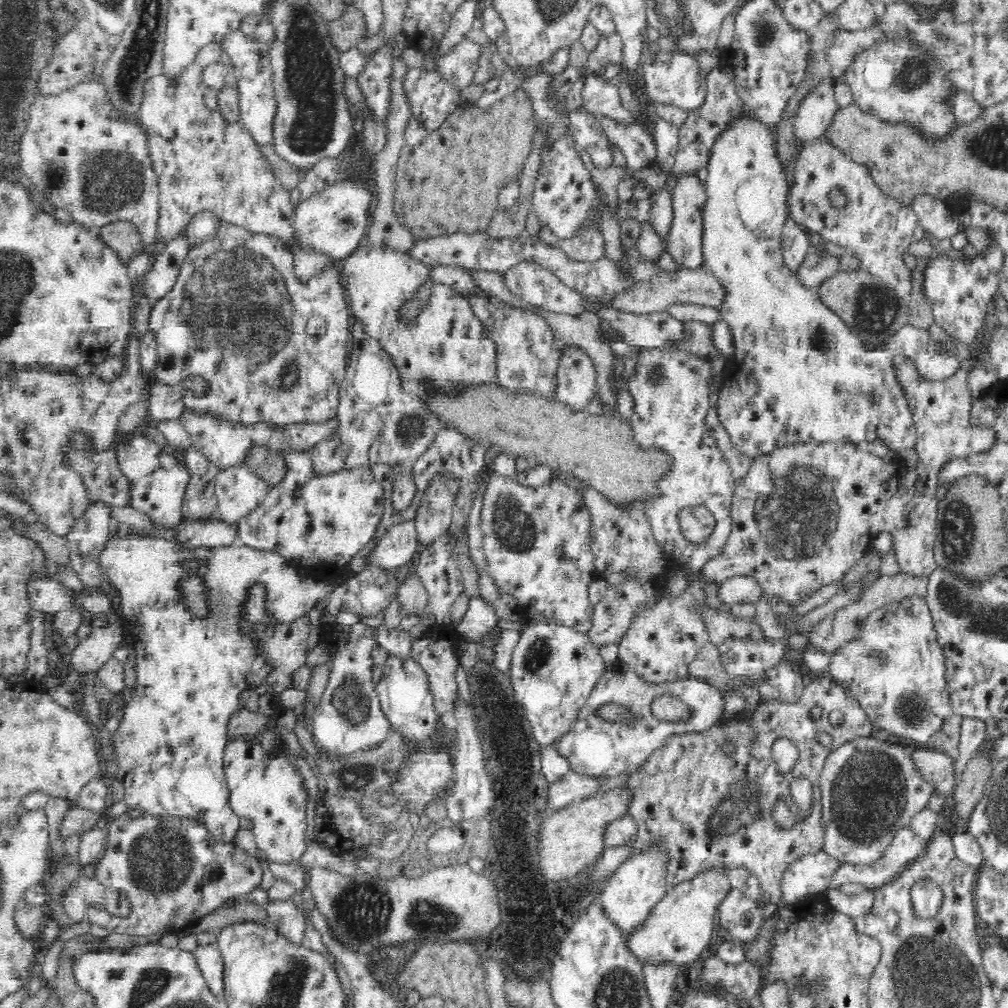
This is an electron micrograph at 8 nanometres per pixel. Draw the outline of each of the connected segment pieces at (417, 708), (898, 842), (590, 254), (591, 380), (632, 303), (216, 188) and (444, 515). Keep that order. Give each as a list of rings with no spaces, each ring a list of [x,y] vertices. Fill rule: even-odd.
[[[391,652],[387,653],[381,679],[378,684],[375,684],[382,710],[394,729],[399,730],[408,739],[422,742],[426,736],[432,734],[435,723],[440,722],[437,721],[434,709],[432,709],[432,693],[428,689],[426,673],[408,655],[398,656]]]
[[[906,827],[897,830],[892,836],[892,840],[888,842],[888,846],[882,850],[880,858],[870,863],[846,863],[839,868],[834,879],[832,879],[830,888],[836,889],[836,886],[845,883],[852,883],[854,886],[859,886],[863,890],[871,890],[883,887],[885,884],[896,880],[914,861],[918,860],[922,854],[924,843],[921,838],[914,833],[911,827]]]
[[[592,182],[594,195],[596,195],[596,204],[592,209],[592,218],[584,220],[580,224],[572,237],[560,238],[554,234],[554,230],[545,222],[540,223],[540,232],[537,235],[540,240],[548,244],[557,244],[561,246],[568,254],[569,258],[574,260],[596,260],[606,252],[604,237],[603,216],[608,213],[610,200],[606,199],[606,192],[596,183]]]
[[[564,342],[558,344],[560,360],[552,398],[572,409],[585,409],[598,393],[596,363],[582,347]]]
[[[645,222],[642,225],[642,232],[636,247],[640,250],[640,262],[633,268],[633,273],[637,283],[633,289],[619,294],[617,299],[613,300],[613,305],[617,306],[620,310],[635,313],[636,315],[644,314],[648,312],[662,312],[666,311],[667,307],[676,303],[690,303],[690,304],[702,304],[702,306],[713,306],[719,308],[725,303],[727,297],[726,287],[723,282],[711,271],[711,270],[699,270],[696,269],[678,269],[676,271],[662,271],[655,264],[652,263],[653,260],[662,253],[662,243],[658,236],[646,226]]]
[[[212,42],[200,49],[196,60],[183,74],[182,82],[173,82],[164,75],[150,76],[144,84],[144,93],[138,112],[147,134],[153,170],[158,175],[159,182],[159,217],[157,230],[166,241],[172,240],[190,222],[190,219],[201,211],[211,211],[222,221],[236,223],[249,232],[256,234],[275,235],[287,245],[294,254],[294,270],[302,279],[312,278],[321,272],[339,267],[339,261],[333,256],[318,252],[309,244],[299,242],[295,227],[296,204],[292,202],[291,191],[282,187],[276,179],[268,162],[258,151],[257,142],[250,136],[248,129],[240,122],[228,122],[219,112],[216,91],[202,80],[202,70],[209,64],[223,60],[220,44]]]
[[[439,471],[426,484],[427,488],[413,518],[420,547],[430,544],[430,540],[448,530],[454,500],[463,483],[446,471]]]

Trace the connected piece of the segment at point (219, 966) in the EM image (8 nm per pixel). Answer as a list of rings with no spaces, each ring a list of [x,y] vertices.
[[[216,944],[198,947],[195,950],[196,959],[199,967],[216,997],[225,997],[225,983],[224,983],[224,955],[218,949]]]

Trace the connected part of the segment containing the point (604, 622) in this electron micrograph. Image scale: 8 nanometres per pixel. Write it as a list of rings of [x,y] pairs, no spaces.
[[[625,580],[617,586],[608,584],[602,600],[594,605],[593,625],[588,632],[594,644],[600,646],[619,643],[632,614],[638,608],[638,604],[646,602],[646,600],[652,600],[652,598],[654,598],[654,587],[650,584],[642,585],[642,583],[637,584],[637,582],[629,582],[629,580]]]

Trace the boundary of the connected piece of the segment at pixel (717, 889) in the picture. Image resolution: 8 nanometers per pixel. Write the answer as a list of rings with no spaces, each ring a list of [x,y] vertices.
[[[708,871],[670,887],[660,904],[654,908],[646,926],[628,939],[630,949],[644,962],[673,960],[680,965],[696,962],[717,930],[714,927],[716,910],[719,910],[732,890],[725,871]]]

